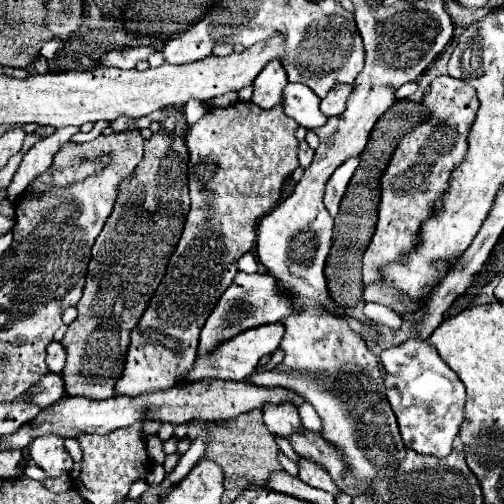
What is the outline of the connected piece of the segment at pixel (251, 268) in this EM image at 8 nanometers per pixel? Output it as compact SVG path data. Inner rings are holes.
M252 252L244 254L244 256L240 258L240 262L238 262L238 270L242 270L242 272L256 272L256 270L258 270L256 256L254 256Z

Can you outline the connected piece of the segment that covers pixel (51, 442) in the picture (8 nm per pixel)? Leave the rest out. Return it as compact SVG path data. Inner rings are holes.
M40 436L30 442L28 456L46 472L48 478L62 476L72 470L72 458L64 448L64 438L60 436Z

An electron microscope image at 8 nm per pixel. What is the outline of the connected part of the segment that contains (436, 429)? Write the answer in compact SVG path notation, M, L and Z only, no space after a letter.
M408 338L398 346L382 350L382 366L386 370L386 398L398 418L406 448L420 454L448 456L460 424L466 420L466 390L456 372L440 358L438 350L422 338Z

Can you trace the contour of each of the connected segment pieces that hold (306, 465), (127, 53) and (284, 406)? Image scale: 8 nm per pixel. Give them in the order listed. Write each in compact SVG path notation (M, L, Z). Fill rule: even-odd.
M300 458L300 460L298 460L298 468L300 468L298 478L300 478L302 482L306 482L306 484L310 484L310 486L316 486L316 488L322 488L322 490L326 490L326 492L330 492L330 494L336 496L338 486L332 482L328 470L326 470L322 464L316 464L314 460Z
M136 46L136 48L124 48L114 50L102 58L102 66L120 66L120 68L134 68L138 60L148 60L150 54L154 54L156 48L150 46Z
M290 402L264 404L264 424L276 436L290 436L290 432L302 428L298 408Z

